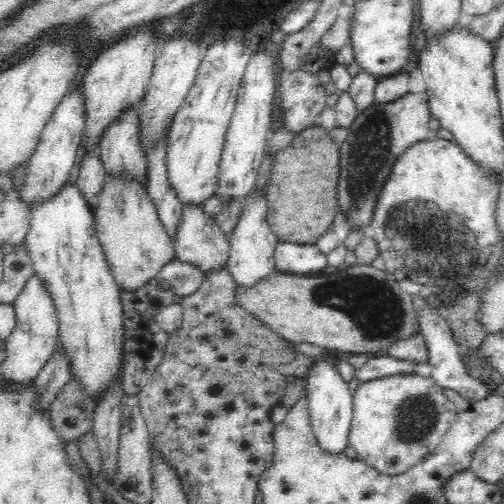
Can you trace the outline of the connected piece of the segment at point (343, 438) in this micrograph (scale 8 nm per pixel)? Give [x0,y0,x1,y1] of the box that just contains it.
[303,352,353,453]

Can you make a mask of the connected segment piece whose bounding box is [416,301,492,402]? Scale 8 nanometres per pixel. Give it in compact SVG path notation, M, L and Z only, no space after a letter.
M426 302L421 311L416 315L419 329L424 335L429 353L429 365L431 366L431 379L441 387L454 389L464 400L474 402L485 399L492 391L482 381L472 377L465 368L465 364L459 354L460 349L454 343L453 332L445 320L443 311L436 305Z

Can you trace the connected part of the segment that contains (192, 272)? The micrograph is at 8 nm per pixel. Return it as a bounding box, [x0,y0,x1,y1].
[156,258,205,296]

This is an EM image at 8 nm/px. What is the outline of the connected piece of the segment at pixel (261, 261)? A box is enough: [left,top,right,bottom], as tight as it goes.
[226,185,279,285]

